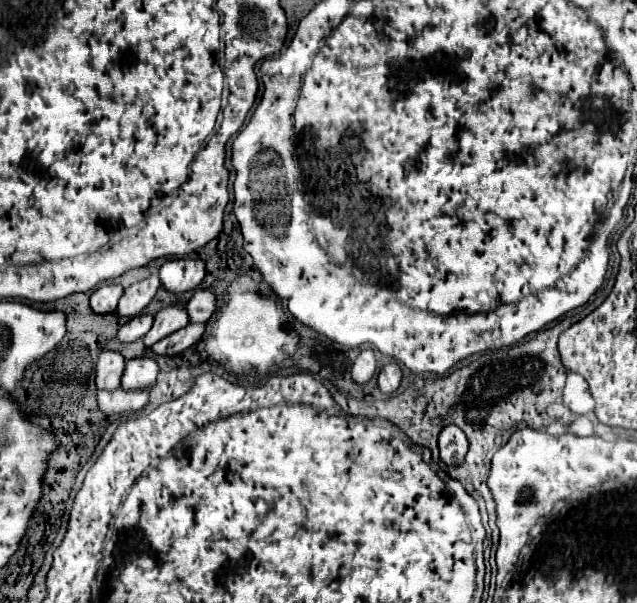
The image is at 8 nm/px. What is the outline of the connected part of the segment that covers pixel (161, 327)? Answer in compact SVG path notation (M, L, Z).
M168 305L168 307L162 307L156 313L156 317L154 317L152 329L144 335L146 347L150 347L156 341L160 341L162 337L182 329L182 325L186 325L186 323L190 323L190 317L186 317L186 305Z

